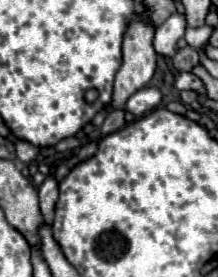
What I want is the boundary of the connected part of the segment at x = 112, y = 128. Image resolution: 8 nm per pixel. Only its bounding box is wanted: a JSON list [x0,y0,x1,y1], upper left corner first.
[100,110,124,136]

